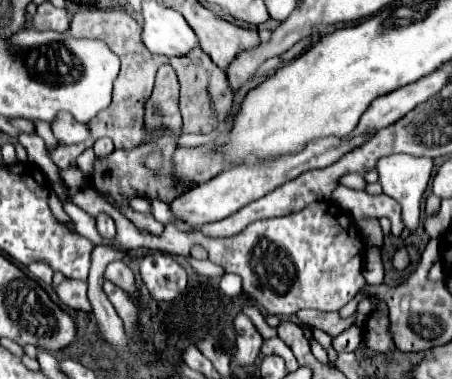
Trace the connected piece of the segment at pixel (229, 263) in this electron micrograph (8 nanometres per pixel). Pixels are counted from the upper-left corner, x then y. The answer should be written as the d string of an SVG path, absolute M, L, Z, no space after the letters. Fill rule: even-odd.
M316 201L298 213L288 217L264 219L248 225L236 237L212 239L204 237L200 231L182 233L174 225L164 227L164 235L142 235L124 213L118 211L118 235L116 241L126 249L158 249L174 255L188 255L194 243L208 251L208 259L220 265L226 273L236 273L242 277L244 293L250 295L260 307L270 315L292 317L300 309L318 311L340 311L364 285L362 263L364 263L364 243L354 221L332 201Z

